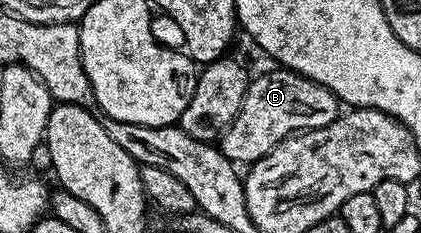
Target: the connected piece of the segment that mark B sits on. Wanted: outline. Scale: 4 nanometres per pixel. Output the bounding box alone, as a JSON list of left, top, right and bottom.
[220,67,340,163]

